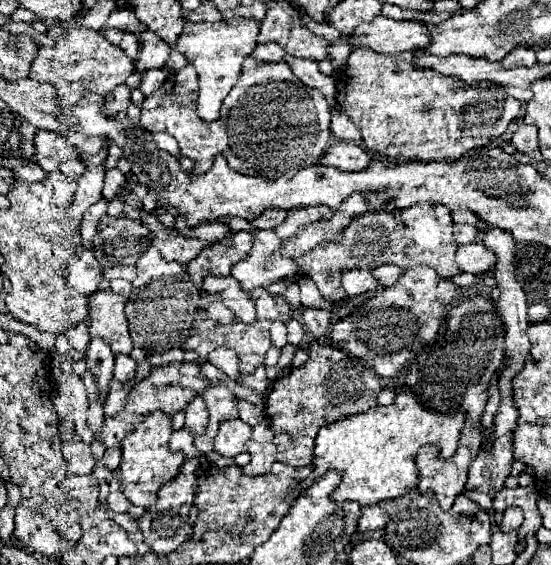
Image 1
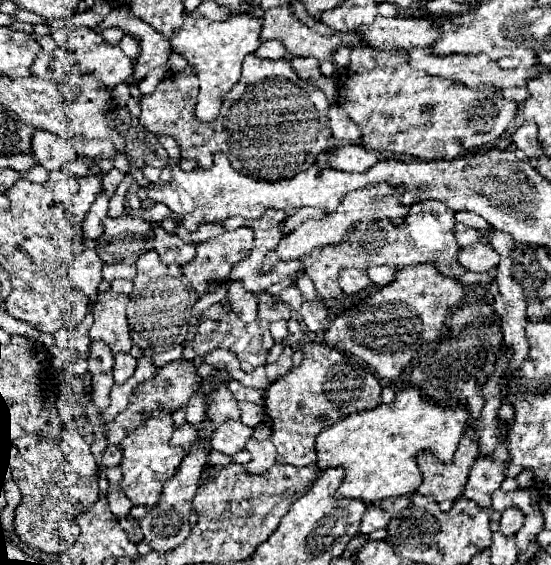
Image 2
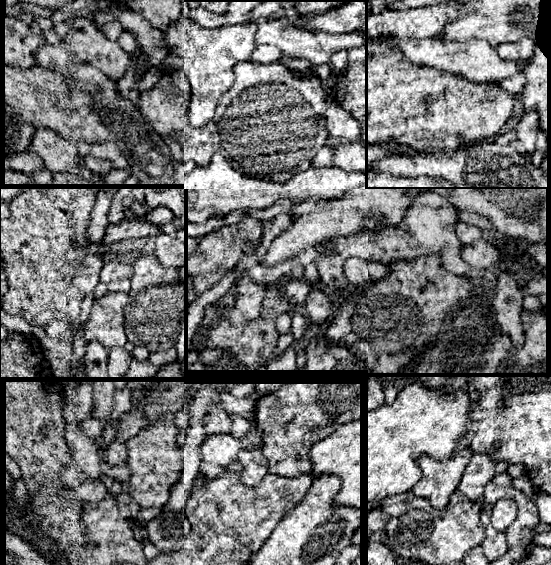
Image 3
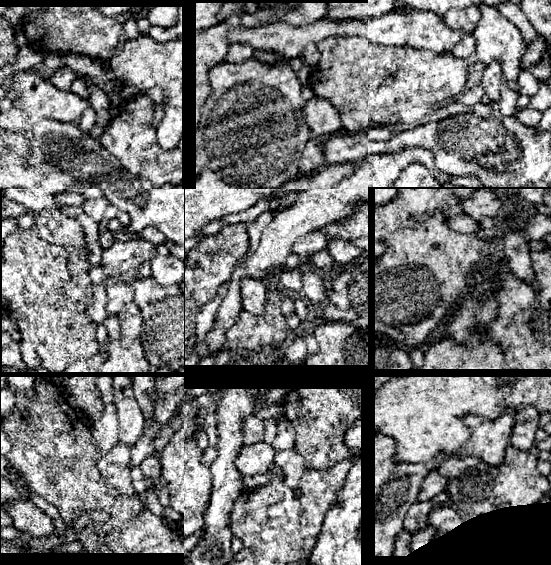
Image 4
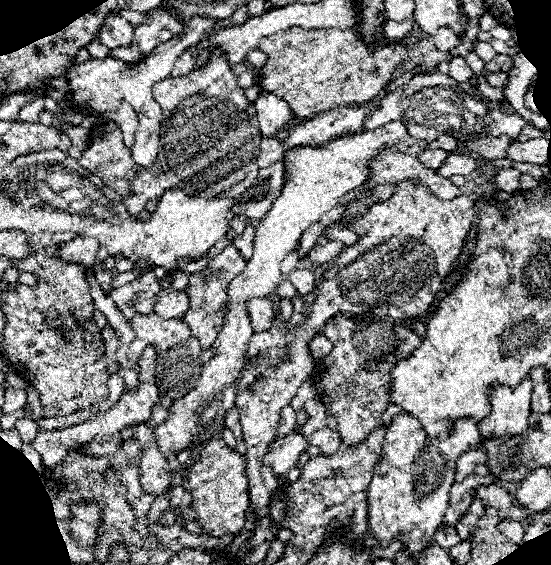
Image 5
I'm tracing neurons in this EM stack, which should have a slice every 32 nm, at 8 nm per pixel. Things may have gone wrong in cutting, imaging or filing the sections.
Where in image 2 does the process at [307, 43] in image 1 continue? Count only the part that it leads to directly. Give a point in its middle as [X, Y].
[281, 24]

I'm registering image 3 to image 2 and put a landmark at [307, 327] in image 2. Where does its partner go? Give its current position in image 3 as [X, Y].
[313, 323]

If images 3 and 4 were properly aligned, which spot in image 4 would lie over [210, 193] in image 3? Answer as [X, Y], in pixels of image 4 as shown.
[189, 205]

